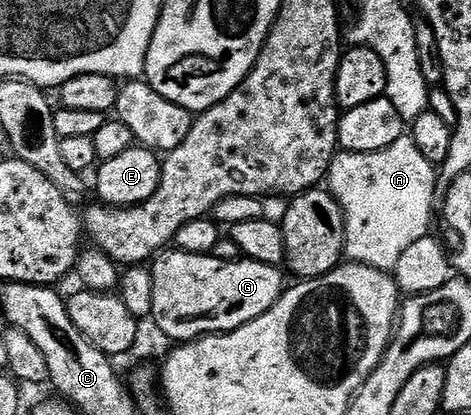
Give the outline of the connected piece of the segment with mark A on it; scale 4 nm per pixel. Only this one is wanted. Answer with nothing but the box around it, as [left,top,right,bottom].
[326,136,436,271]

